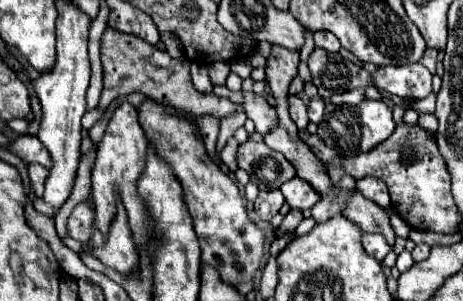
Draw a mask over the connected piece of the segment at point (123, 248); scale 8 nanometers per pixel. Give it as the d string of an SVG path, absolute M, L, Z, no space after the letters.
M121 201L117 203L117 215L109 227L107 239L103 239L103 235L93 227L91 255L95 255L103 265L123 275L129 275L137 269L137 245L133 243L127 213Z

